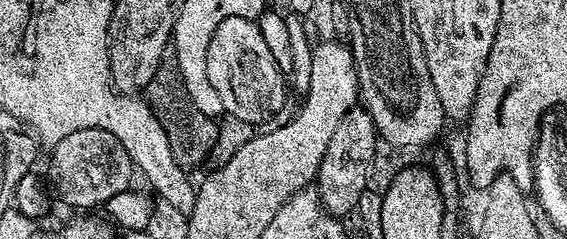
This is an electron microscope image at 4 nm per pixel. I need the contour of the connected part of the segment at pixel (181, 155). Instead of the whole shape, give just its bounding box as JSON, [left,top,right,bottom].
[146,43,221,171]

